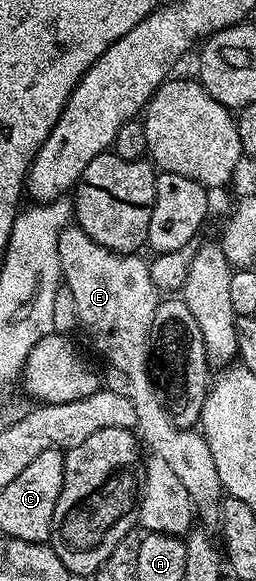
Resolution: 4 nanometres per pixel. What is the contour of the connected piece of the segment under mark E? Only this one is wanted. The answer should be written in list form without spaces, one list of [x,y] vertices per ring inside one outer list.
[[[69,226],[63,231],[57,242],[57,254],[61,258],[62,283],[73,294],[78,327],[87,331],[92,346],[108,360],[106,363],[129,378],[129,396],[133,410],[137,410],[135,428],[138,439],[146,447],[148,444],[154,455],[165,458],[181,486],[185,486],[198,519],[200,516],[208,524],[208,529],[218,529],[219,510],[225,493],[221,478],[217,478],[213,454],[209,454],[209,446],[202,434],[179,428],[171,421],[151,380],[149,330],[153,326],[153,314],[161,292],[151,277],[150,263],[146,259],[143,261],[142,255],[114,252],[93,242],[93,238],[78,226]]]

